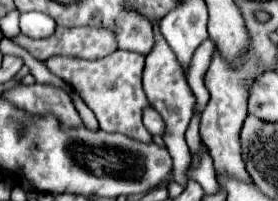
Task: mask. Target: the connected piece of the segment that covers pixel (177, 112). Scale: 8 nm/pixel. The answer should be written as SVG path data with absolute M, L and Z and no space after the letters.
M155 20L151 24L153 24L153 30L155 30L155 46L147 54L147 64L145 64L145 72L143 72L143 88L145 88L145 94L147 94L149 102L151 102L151 106L163 116L163 120L167 124L163 140L167 144L167 150L169 150L171 158L173 158L173 172L177 176L177 182L187 184L185 170L187 170L187 164L189 164L189 148L185 144L183 134L185 134L191 118L195 116L197 98L191 92L191 88L189 88L189 84L187 84L185 76L183 76L183 70L181 70L181 64L179 64L175 52L169 48L165 38L161 36L159 22Z

